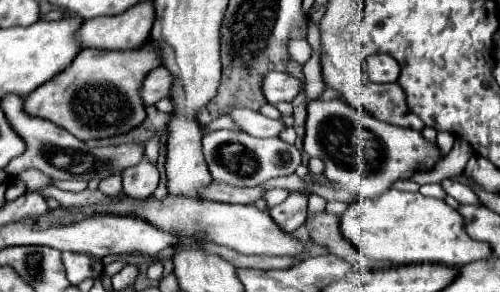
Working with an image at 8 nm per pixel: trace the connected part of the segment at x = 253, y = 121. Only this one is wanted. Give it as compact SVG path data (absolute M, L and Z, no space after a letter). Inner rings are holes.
M234 108L234 112L230 112L230 116L246 134L256 136L256 138L278 136L286 128L282 120L272 120L272 118L262 116L260 112L246 110L246 108Z

